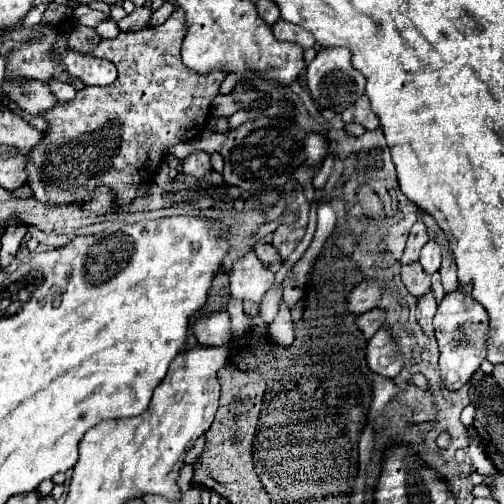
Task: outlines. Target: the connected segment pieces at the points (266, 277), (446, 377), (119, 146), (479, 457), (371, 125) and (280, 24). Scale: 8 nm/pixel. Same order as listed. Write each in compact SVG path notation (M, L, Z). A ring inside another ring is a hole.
M249 251L243 257L239 257L231 267L229 273L231 297L261 303L261 297L273 285L273 277L275 275L257 259L255 251Z
M459 287L457 291L443 297L433 319L435 337L439 343L439 367L441 379L449 391L461 389L471 375L479 369L485 359L485 339L487 339L487 311L471 297L471 287Z
M175 9L171 17L159 27L147 27L135 33L119 33L115 39L105 39L99 43L91 55L113 62L119 77L107 87L85 87L77 91L73 101L59 101L57 107L43 115L49 121L49 131L45 131L41 145L37 145L27 155L27 173L35 199L41 203L89 201L93 189L101 181L101 185L107 185L117 193L117 205L129 205L135 199L141 183L147 179L147 169L149 179L153 179L157 167L167 155L169 145L179 141L193 141L205 131L211 103L219 95L219 87L227 75L223 69L197 73L185 67L181 61L181 43L185 33L185 11Z
M475 437L473 441L469 441L469 455L471 455L471 459L473 459L473 467L477 469L479 475L489 477L489 479L493 479L493 477L497 475L497 469L493 467L491 459L489 459L489 457L485 455L485 451L481 449L477 437Z
M363 95L355 105L351 105L343 115L345 123L359 123L365 129L377 129L379 127L379 117L371 111L369 107L369 97Z
M283 19L273 23L273 33L277 35L277 39L297 43L303 49L309 49L309 47L315 45L315 37L309 31L305 31L301 25L293 25L293 23L287 23Z

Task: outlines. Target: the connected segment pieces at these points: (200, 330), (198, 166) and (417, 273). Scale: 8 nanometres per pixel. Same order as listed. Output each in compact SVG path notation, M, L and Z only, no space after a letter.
M219 311L207 317L201 317L193 323L193 335L203 346L222 346L224 339L229 339L229 313Z
M193 151L187 159L183 159L181 171L185 175L193 175L193 177L207 175L211 171L211 155L205 151Z
M419 261L401 267L401 281L407 287L407 291L415 297L421 297L431 291L431 275L423 271Z

